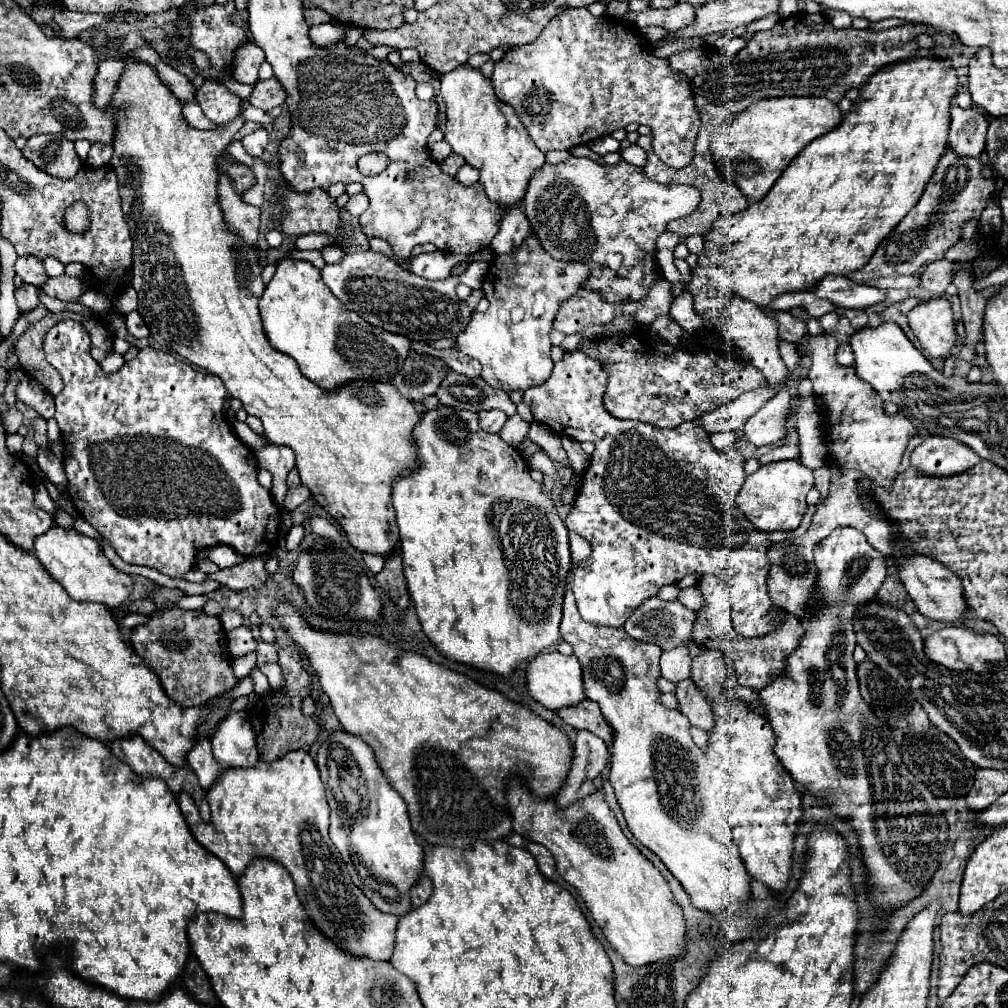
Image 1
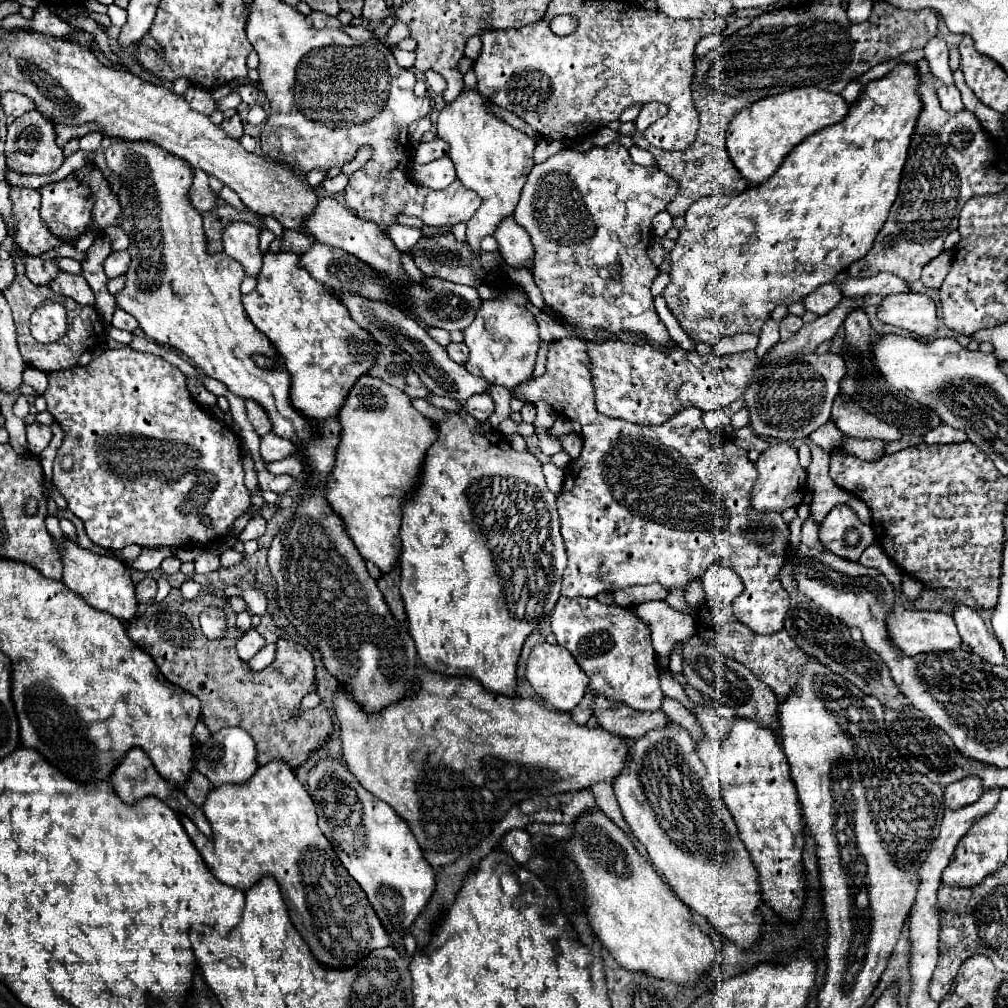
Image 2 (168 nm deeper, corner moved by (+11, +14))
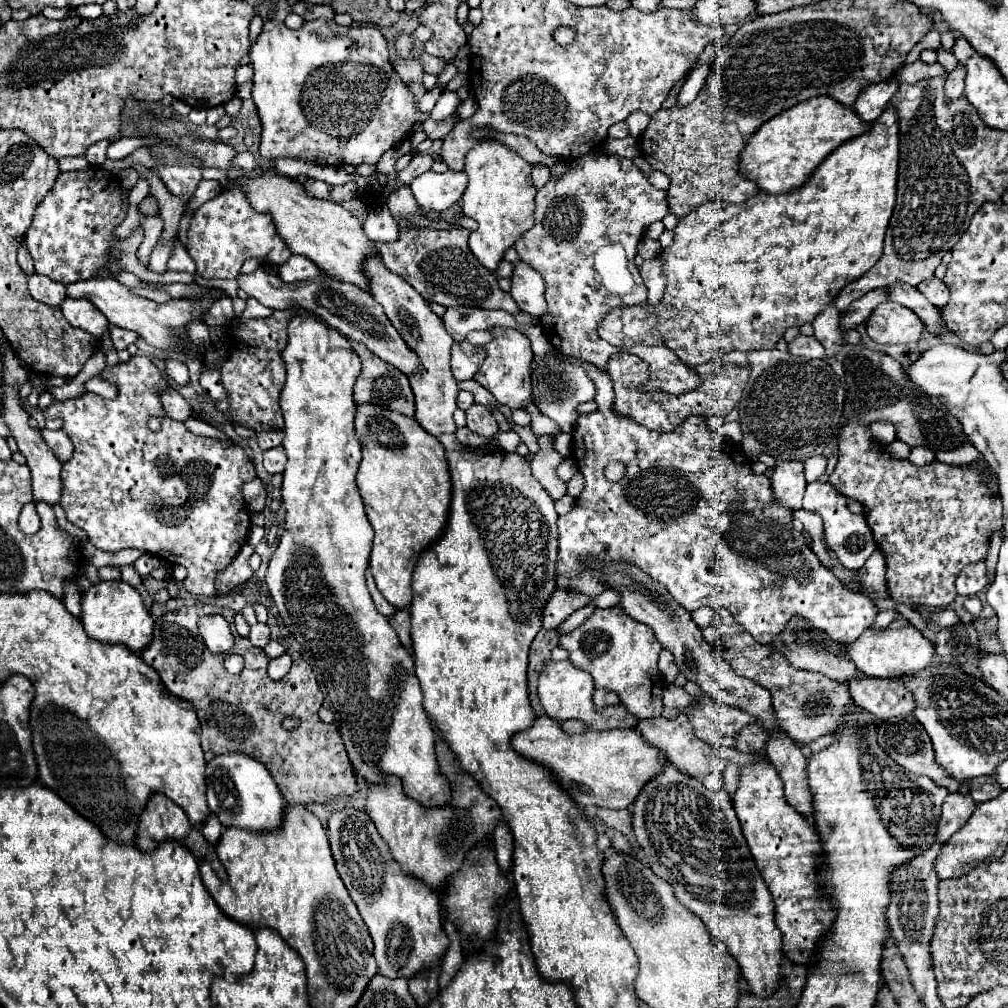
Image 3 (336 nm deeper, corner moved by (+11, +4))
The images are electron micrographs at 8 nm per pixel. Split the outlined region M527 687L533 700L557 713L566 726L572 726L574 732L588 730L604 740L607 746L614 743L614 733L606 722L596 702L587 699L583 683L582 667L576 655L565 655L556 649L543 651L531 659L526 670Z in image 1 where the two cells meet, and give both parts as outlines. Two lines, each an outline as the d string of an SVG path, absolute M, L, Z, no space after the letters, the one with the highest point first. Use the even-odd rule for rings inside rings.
M556 649L543 651L529 661L526 678L528 692L532 699L554 713L558 713L562 708L572 707L572 705L587 699L582 667L576 655L564 656L564 654L556 651Z
M584 699L572 707L562 708L557 715L568 728L572 726L574 732L588 730L588 732L592 732L592 734L596 734L596 737L604 740L607 746L614 743L614 733L611 726L602 716L598 704L592 700Z

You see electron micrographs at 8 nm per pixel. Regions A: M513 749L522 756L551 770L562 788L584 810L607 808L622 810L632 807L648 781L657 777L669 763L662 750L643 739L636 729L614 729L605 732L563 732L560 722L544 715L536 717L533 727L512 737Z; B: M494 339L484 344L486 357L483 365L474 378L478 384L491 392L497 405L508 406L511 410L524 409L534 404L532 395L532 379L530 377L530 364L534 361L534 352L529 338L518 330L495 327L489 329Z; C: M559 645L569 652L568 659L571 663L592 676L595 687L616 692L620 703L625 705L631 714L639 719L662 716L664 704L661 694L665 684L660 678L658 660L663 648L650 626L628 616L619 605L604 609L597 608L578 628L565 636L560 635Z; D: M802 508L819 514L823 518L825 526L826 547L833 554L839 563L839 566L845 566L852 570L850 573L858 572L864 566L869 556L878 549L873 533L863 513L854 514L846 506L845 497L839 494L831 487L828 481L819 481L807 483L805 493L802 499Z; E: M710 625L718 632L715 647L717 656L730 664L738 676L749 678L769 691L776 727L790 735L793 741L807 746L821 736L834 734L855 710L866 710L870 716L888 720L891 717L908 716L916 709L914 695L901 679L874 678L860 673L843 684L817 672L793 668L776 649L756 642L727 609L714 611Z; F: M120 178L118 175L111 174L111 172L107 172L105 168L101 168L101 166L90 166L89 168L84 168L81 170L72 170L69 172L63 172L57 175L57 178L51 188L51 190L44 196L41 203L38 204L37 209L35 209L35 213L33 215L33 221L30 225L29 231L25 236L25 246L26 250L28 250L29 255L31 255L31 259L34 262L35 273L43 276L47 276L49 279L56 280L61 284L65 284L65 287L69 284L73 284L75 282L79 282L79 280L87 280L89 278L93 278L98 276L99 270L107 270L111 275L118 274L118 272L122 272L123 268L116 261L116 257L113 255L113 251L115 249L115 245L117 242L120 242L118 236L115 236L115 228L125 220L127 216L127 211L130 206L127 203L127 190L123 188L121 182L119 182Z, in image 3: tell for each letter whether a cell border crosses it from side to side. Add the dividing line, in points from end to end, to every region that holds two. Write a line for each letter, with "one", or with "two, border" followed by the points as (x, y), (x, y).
A: one
B: one
C: one
D: one
E: two, border (847, 684), (850, 697), (858, 709)
F: one

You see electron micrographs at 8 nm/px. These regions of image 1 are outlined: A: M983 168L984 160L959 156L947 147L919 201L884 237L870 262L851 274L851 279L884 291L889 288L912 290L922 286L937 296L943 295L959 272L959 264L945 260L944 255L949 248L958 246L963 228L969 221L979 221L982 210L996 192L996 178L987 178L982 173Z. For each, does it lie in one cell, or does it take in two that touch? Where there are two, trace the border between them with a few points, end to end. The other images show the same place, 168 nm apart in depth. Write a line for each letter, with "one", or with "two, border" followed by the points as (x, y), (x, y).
A: two, border (943, 259), (931, 262), (923, 270), (920, 276), (921, 285)

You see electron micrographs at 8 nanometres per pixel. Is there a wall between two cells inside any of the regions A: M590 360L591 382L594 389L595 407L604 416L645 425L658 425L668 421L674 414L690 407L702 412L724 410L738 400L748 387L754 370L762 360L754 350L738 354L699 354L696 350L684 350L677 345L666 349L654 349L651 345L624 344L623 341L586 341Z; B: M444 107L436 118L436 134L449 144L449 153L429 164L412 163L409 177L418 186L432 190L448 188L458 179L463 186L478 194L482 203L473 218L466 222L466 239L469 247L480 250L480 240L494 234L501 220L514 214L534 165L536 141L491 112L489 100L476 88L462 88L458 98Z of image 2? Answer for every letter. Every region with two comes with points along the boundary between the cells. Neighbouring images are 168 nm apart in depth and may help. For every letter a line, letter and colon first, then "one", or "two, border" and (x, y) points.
A: one
B: two, border (448, 155), (455, 166), (457, 178)

